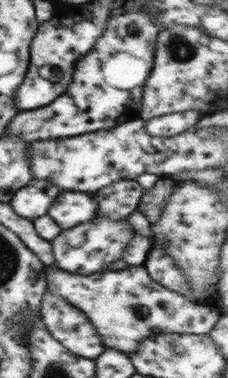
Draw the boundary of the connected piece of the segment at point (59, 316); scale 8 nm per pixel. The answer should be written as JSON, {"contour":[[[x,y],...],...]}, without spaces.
{"contour":[[[48,289],[40,305],[40,315],[48,332],[71,353],[94,360],[107,349],[91,320]]]}

